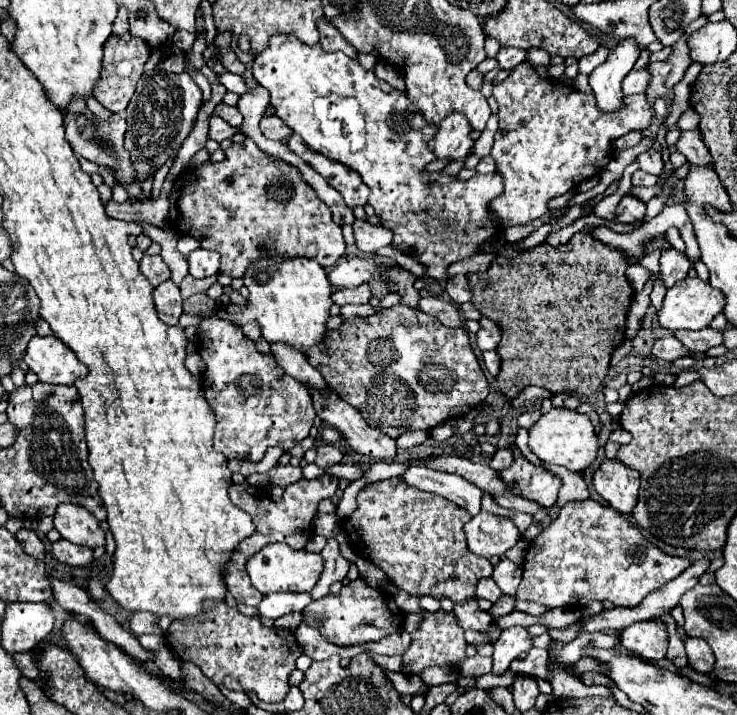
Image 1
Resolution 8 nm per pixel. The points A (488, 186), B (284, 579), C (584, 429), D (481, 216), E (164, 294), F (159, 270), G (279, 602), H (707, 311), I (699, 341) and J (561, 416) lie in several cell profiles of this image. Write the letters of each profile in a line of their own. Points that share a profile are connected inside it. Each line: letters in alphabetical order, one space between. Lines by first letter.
A D
B
C J
E
F
G
H
I

